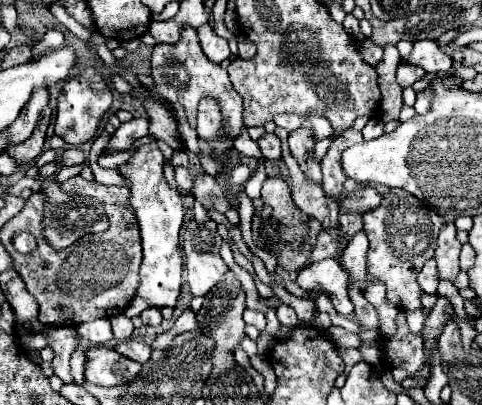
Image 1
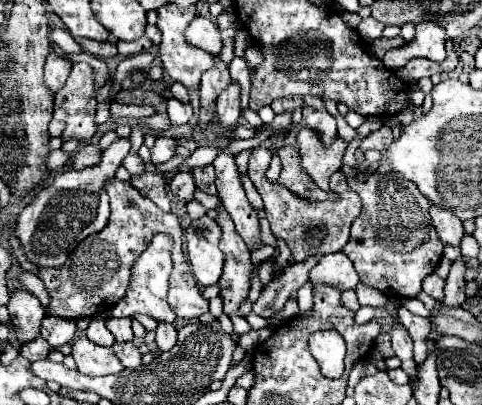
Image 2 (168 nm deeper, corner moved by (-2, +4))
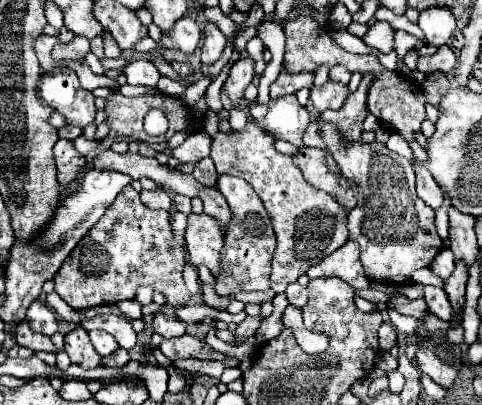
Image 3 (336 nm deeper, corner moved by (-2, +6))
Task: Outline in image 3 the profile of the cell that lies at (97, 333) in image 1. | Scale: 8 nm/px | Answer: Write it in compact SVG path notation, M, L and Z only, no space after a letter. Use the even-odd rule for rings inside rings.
M91 330L89 332L89 338L91 338L91 344L95 346L95 350L101 354L101 356L109 356L111 352L115 352L119 346L115 342L115 338L107 332L99 332L99 330Z

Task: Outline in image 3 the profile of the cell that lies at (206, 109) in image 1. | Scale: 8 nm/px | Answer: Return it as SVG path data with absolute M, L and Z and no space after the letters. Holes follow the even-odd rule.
M207 22L207 26L205 26L205 42L201 46L201 64L203 66L215 64L223 54L225 42L227 42L227 38L223 36L223 32L215 24Z

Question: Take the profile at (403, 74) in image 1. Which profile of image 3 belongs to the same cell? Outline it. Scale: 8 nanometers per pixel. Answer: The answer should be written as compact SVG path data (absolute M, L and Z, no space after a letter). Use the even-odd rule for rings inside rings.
M447 45L437 48L437 52L433 56L423 56L417 62L417 70L423 74L431 74L431 72L443 72L449 74L457 64L457 58L453 54L453 50Z

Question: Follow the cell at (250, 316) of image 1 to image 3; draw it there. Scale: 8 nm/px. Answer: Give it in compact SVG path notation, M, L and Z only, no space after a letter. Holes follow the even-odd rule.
M295 282L295 284L289 284L287 286L286 295L291 306L303 308L303 306L305 306L305 302L307 302L307 288L299 286L297 282Z

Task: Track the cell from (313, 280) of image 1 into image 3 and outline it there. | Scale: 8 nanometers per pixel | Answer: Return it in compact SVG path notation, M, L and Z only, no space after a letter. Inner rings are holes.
M347 242L335 254L329 254L315 266L307 270L307 276L313 278L341 278L353 288L367 288L369 280L363 274L361 262L359 262L359 246L355 242Z

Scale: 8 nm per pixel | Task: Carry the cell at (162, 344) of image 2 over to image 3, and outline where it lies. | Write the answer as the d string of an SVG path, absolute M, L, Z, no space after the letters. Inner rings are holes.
M183 334L181 338L165 338L159 346L159 350L169 358L169 360L177 360L177 358L199 358L199 360L227 360L229 356L219 354L215 350L211 350L209 346L203 346L203 342L195 336Z

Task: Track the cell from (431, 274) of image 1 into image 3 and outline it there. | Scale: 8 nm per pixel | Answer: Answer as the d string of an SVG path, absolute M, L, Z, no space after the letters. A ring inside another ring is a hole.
M425 286L425 302L429 304L429 310L441 318L441 320L449 320L453 310L451 310L451 304L449 304L449 298L445 294L443 288L437 288L437 286Z

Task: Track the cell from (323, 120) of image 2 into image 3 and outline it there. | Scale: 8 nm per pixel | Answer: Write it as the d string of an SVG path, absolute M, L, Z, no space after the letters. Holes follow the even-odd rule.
M329 80L323 88L313 86L309 100L313 110L321 114L323 110L339 110L345 102L345 96L347 96L347 86Z

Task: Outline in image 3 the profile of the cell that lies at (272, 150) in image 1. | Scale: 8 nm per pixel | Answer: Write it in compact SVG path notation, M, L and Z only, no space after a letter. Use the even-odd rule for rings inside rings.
M254 122L238 132L219 132L211 144L211 158L217 174L241 176L249 182L255 194L263 200L265 210L271 216L273 230L277 236L277 250L273 254L271 290L275 294L285 292L287 284L297 282L309 266L317 264L349 240L347 230L347 208L333 200L327 192L315 190L303 180L303 174L293 164L291 156L283 156L273 148L273 138L265 134Z

